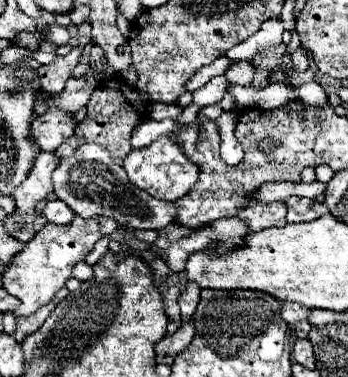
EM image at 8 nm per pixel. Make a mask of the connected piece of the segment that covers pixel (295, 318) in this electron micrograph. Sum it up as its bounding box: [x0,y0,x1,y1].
[282,304,310,324]

